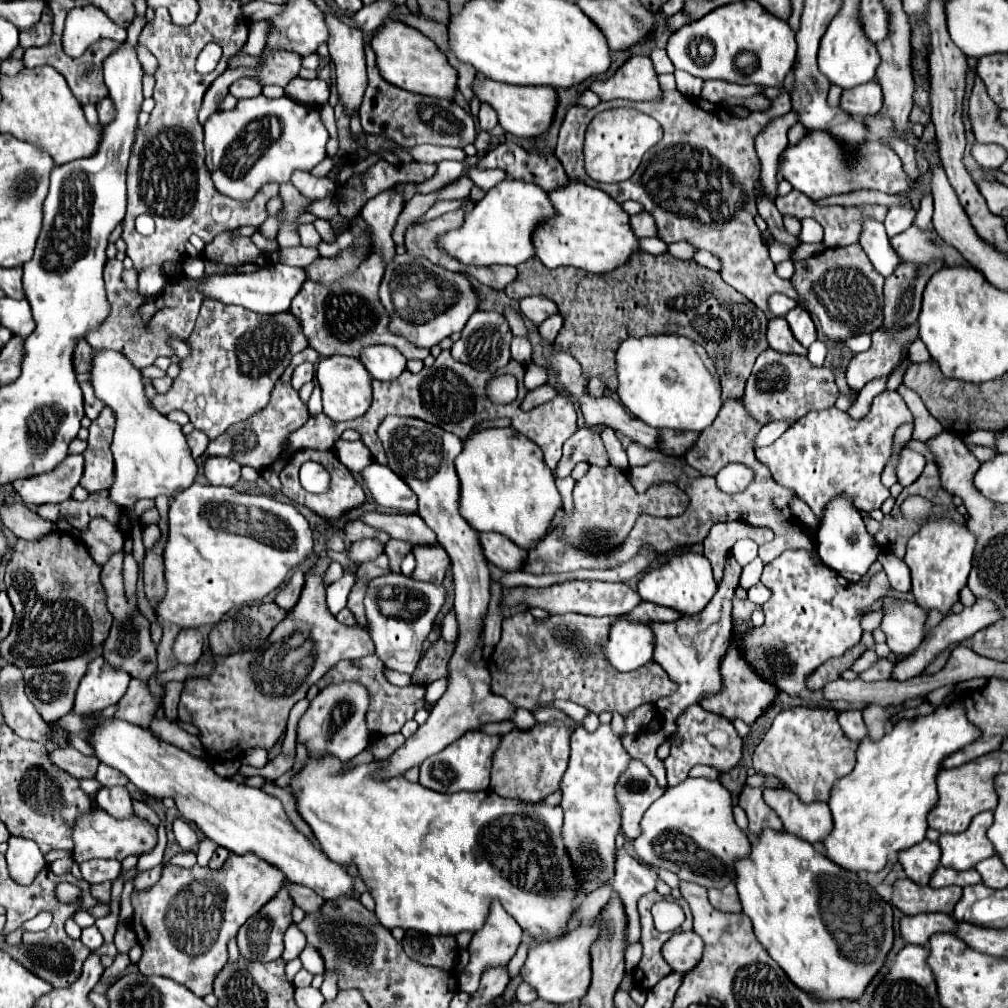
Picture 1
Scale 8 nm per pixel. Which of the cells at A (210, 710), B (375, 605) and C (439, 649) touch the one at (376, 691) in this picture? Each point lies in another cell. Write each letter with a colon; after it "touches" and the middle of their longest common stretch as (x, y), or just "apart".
A: touches (333, 666)
B: touches (379, 659)
C: touches (418, 684)

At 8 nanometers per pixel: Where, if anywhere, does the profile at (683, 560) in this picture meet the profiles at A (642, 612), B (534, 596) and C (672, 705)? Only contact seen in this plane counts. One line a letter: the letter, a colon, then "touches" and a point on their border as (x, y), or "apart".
A: touches (663, 606)
B: touches (639, 594)
C: touches (705, 606)

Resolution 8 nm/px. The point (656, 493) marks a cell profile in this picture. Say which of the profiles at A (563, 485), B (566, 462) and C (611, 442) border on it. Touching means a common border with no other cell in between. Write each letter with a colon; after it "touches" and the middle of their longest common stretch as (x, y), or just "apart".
A: touches (571, 500)
B: touches (599, 466)
C: touches (617, 469)

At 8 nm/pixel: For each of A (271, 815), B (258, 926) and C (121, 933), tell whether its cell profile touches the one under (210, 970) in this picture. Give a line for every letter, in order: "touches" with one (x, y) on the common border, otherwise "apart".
A: touches (263, 859)
B: touches (258, 910)
C: touches (134, 932)

